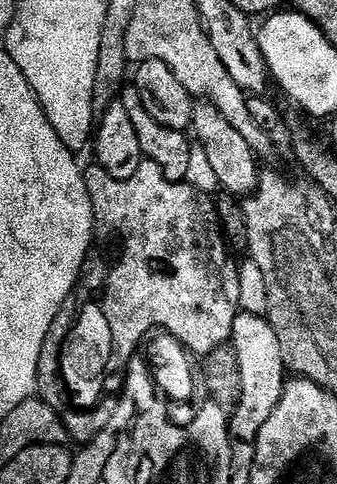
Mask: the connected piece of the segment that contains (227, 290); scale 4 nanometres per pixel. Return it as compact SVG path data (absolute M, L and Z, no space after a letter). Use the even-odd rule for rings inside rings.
M143 160L143 163L142 163L142 166L141 166L141 167L140 167L140 171L136 171L136 175L132 175L132 179L112 179L112 175L108 175L108 171L104 171L104 170L103 170L103 169L102 169L102 166L101 166L101 165L99 165L99 164L97 164L97 163L94 163L94 164L91 164L91 165L92 165L92 167L91 167L91 169L89 169L89 168L87 168L87 169L86 169L86 170L85 170L85 174L86 174L86 186L87 186L87 187L88 187L88 195L89 195L89 196L90 196L90 198L91 198L91 199L92 199L92 207L93 207L93 208L94 208L94 224L95 224L95 226L96 226L96 252L95 252L95 253L94 253L94 254L93 254L93 257L92 257L92 264L91 264L91 265L90 265L90 266L89 266L89 269L88 269L88 270L87 270L87 271L86 271L86 272L85 272L85 275L84 275L84 286L85 286L85 287L86 287L86 288L87 288L87 289L89 289L89 290L94 290L94 293L90 293L90 297L94 297L94 305L90 305L90 309L88 309L88 310L86 310L86 313L85 313L85 314L84 314L84 315L82 315L82 314L80 314L80 313L78 313L78 314L77 314L77 317L76 317L76 321L78 321L78 322L79 322L79 323L81 323L81 324L82 324L82 329L78 329L78 337L74 337L74 345L70 345L70 353L74 353L74 361L78 361L78 365L82 365L82 361L86 361L86 369L90 369L90 373L94 373L94 369L98 369L98 373L102 373L102 369L106 369L106 376L107 376L107 377L108 377L108 379L114 379L114 378L116 378L116 377L117 377L117 373L118 373L118 372L119 372L119 373L118 373L118 376L119 376L119 374L121 374L121 373L122 373L122 372L123 372L123 370L125 370L125 369L126 369L126 368L127 368L127 366L129 366L129 364L130 364L130 361L131 361L131 359L132 359L132 358L134 358L134 356L136 356L136 354L137 354L137 353L138 353L138 352L139 352L139 350L138 350L138 344L140 344L140 343L141 343L141 341L142 341L142 340L144 340L144 339L145 339L145 337L146 337L146 336L148 336L148 335L149 335L149 333L150 333L150 332L152 332L152 331L153 331L153 329L167 329L167 331L168 331L168 332L170 332L170 333L171 333L171 335L172 335L172 336L174 336L174 337L175 337L175 339L174 339L174 341L175 341L175 342L177 342L177 344L179 344L179 345L184 345L184 346L186 346L186 348L187 348L187 350L189 350L189 352L190 352L190 353L191 353L191 354L194 354L194 355L197 355L197 353L199 353L199 355L205 355L205 354L207 354L207 353L211 353L211 352L212 352L212 351L216 351L216 350L217 350L217 349L221 349L221 348L223 348L223 346L225 346L225 345L226 345L226 344L227 344L227 342L229 342L229 341L230 341L230 340L231 340L231 338L233 338L233 335L234 335L234 320L235 320L235 319L237 319L237 317L238 317L238 314L239 314L239 312L240 312L240 308L239 308L239 304L238 304L238 296L239 296L239 295L240 295L240 279L239 279L239 278L238 278L238 275L239 275L239 266L240 266L240 265L239 265L239 262L238 262L238 261L236 261L236 262L234 262L234 261L233 261L233 259L232 259L232 258L230 258L230 257L229 257L229 255L228 255L228 254L226 254L226 245L227 245L227 246L228 246L228 238L227 238L227 236L226 236L226 234L225 234L225 233L224 233L224 232L223 232L223 228L222 228L222 222L221 222L221 221L219 221L219 215L218 215L218 207L217 207L217 204L216 204L216 201L215 201L215 198L214 198L214 197L213 197L213 196L211 196L211 194L209 194L209 193L202 193L202 192L200 192L200 191L199 191L199 190L198 190L198 189L197 189L197 188L196 188L196 187L192 187L192 186L191 186L191 185L187 185L187 184L185 184L185 183L183 183L183 182L180 182L180 181L169 181L169 180L168 180L168 179L164 179L164 171L160 171L160 167L156 167L156 163L152 163L152 162L151 162L151 161L147 161L147 160ZM90 313L94 313L94 317L102 317L102 314L103 314L103 313L104 313L104 314L105 314L105 317L106 317L106 318L108 318L108 320L107 320L107 321L97 321L97 322L98 322L98 325L102 325L102 329L90 329L90 325L86 325L86 317L90 317Z

